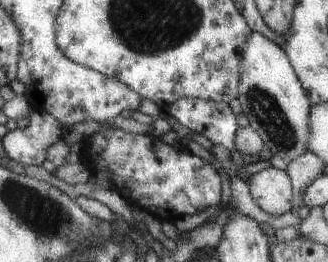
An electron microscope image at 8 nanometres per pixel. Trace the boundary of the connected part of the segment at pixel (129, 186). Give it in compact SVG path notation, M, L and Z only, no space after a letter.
M102 127L86 140L91 141L99 159L94 170L109 169L113 189L119 191L129 204L142 207L161 220L193 215L212 205L220 205L222 180L217 169L190 152L184 144L172 146L151 133L135 134L113 127Z

